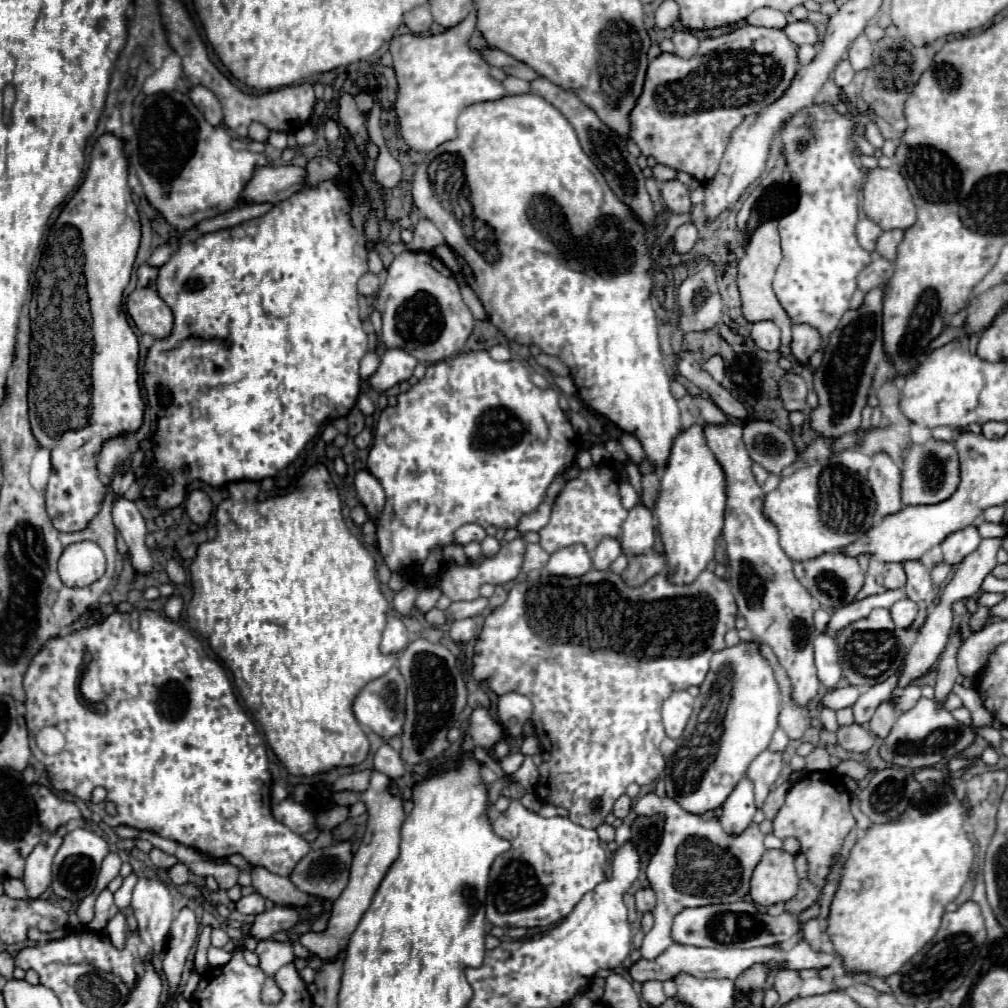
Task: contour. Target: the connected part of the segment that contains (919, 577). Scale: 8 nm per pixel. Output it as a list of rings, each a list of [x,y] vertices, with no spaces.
[[[909,560],[909,562],[903,562],[903,566],[905,566],[905,574],[907,574],[905,592],[921,608],[917,620],[911,626],[913,630],[919,630],[923,626],[923,622],[925,622],[927,608],[933,604],[935,590],[933,590],[933,584],[931,584],[931,574],[929,574],[929,570],[927,570],[927,566],[923,562]]]

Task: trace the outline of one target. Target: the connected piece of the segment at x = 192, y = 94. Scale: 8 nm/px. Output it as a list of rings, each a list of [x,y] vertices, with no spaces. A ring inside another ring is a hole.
[[[193,86],[189,90],[189,98],[191,102],[199,108],[199,112],[203,112],[205,120],[213,126],[221,126],[221,120],[223,120],[223,112],[221,112],[221,104],[219,100],[215,98],[213,92],[209,92],[207,88],[203,86]]]

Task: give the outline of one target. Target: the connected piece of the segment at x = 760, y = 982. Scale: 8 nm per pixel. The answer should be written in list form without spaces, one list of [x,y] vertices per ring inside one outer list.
[[[755,964],[755,968],[747,968],[747,972],[743,972],[743,976],[737,976],[733,980],[735,988],[739,988],[739,992],[757,992],[763,990],[767,984],[767,968],[763,968],[763,964]]]

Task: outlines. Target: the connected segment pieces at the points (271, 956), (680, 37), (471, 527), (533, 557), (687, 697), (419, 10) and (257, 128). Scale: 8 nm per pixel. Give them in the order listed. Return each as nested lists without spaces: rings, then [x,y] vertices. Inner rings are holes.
[[[261,940],[257,944],[257,956],[259,956],[259,966],[273,976],[283,964],[289,964],[295,960],[293,946],[291,942],[275,942],[275,940]]]
[[[679,30],[673,34],[673,44],[675,44],[675,54],[681,58],[691,58],[697,54],[699,48],[699,38],[689,32],[689,30]]]
[[[465,524],[465,526],[461,526],[457,532],[455,532],[455,542],[457,544],[469,544],[469,542],[481,542],[483,538],[487,536],[487,532],[485,532],[485,528],[483,526],[479,526],[479,524]]]
[[[527,544],[525,560],[523,560],[523,572],[529,574],[531,570],[541,570],[549,560],[549,554],[539,544]]]
[[[687,690],[681,692],[673,692],[665,702],[663,702],[663,726],[665,726],[665,734],[673,740],[677,740],[683,730],[685,724],[693,712],[693,696]]]
[[[417,6],[411,12],[407,12],[407,16],[403,16],[403,22],[413,34],[425,34],[433,24],[433,16],[427,6]]]
[[[259,122],[251,124],[251,128],[249,128],[249,138],[251,140],[255,140],[255,142],[267,142],[267,136],[269,136],[269,130],[263,124],[259,124]]]

